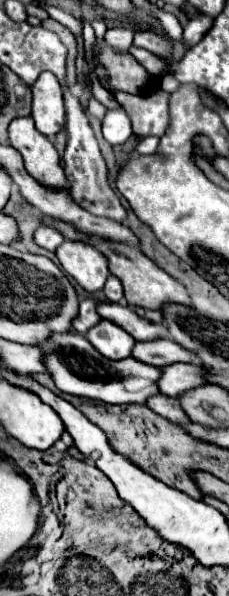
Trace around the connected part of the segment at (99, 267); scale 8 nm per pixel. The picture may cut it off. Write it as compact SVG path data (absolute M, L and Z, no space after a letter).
M64 241L56 249L56 257L64 273L74 277L78 285L88 293L100 291L106 283L106 277L110 275L108 261L104 259L104 255L100 255L96 247L88 247L88 243Z

